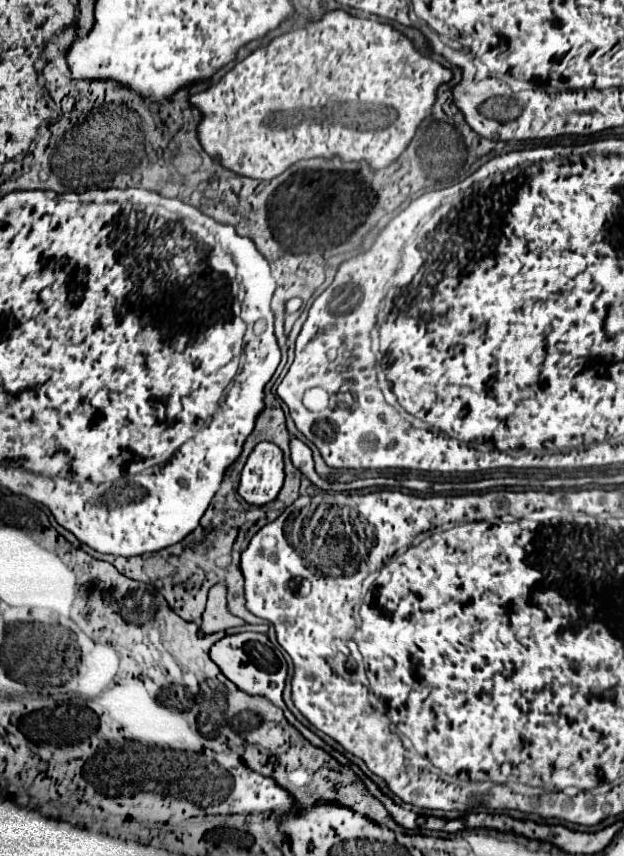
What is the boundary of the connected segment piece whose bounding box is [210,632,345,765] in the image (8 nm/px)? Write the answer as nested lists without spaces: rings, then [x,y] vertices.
[[[240,632],[234,636],[224,636],[222,640],[218,640],[212,650],[210,650],[210,658],[216,662],[216,666],[222,670],[222,674],[232,680],[242,692],[250,694],[250,696],[264,696],[268,698],[274,706],[284,710],[286,720],[294,726],[311,744],[323,748],[340,764],[345,765],[345,756],[339,751],[331,748],[320,737],[307,727],[303,726],[290,710],[286,708],[284,700],[282,700],[282,690],[284,690],[284,680],[286,680],[286,660],[282,656],[282,652],[268,640],[266,634],[256,634],[256,632]]]

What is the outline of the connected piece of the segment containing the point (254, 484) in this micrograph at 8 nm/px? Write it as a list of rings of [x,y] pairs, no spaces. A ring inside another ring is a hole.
[[[260,442],[242,470],[238,494],[254,506],[264,506],[276,500],[284,482],[282,450],[272,442]]]

